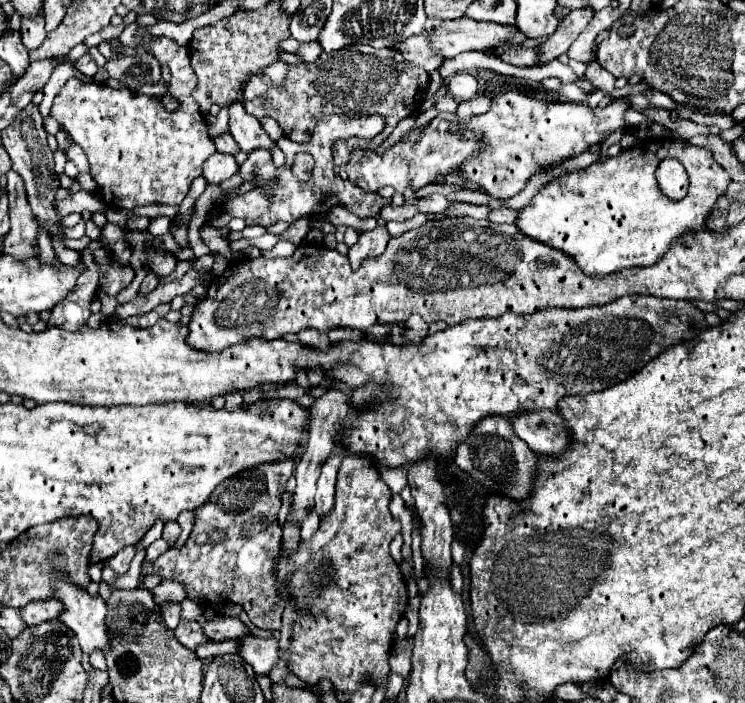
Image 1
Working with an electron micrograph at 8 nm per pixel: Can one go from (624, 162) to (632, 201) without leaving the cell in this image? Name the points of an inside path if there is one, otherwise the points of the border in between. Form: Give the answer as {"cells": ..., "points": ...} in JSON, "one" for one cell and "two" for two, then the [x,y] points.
{"cells":"one","points":[[618,190]]}

